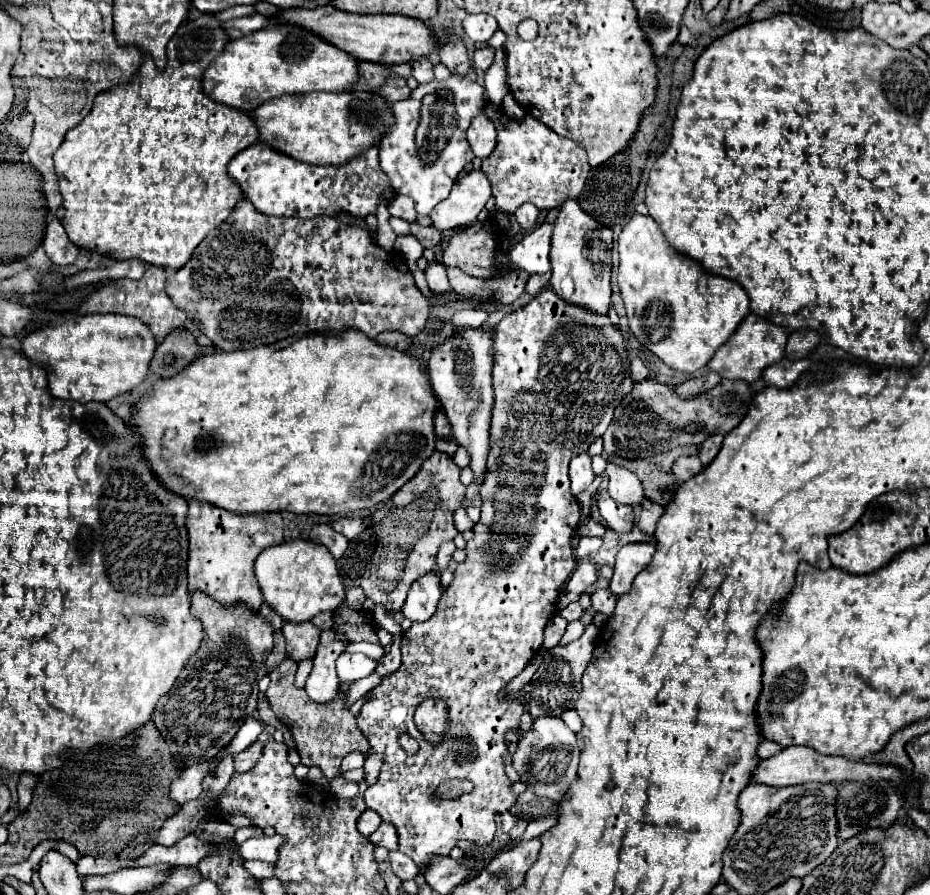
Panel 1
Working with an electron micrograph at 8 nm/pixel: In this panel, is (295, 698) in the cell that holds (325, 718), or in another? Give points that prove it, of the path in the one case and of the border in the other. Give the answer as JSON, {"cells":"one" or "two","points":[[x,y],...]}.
{"cells":"one","points":[[304,710]]}

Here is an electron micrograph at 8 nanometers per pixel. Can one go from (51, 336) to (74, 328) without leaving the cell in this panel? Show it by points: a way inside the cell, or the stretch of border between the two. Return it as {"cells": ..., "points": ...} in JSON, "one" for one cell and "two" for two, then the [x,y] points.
{"cells":"one","points":[[62,329]]}

